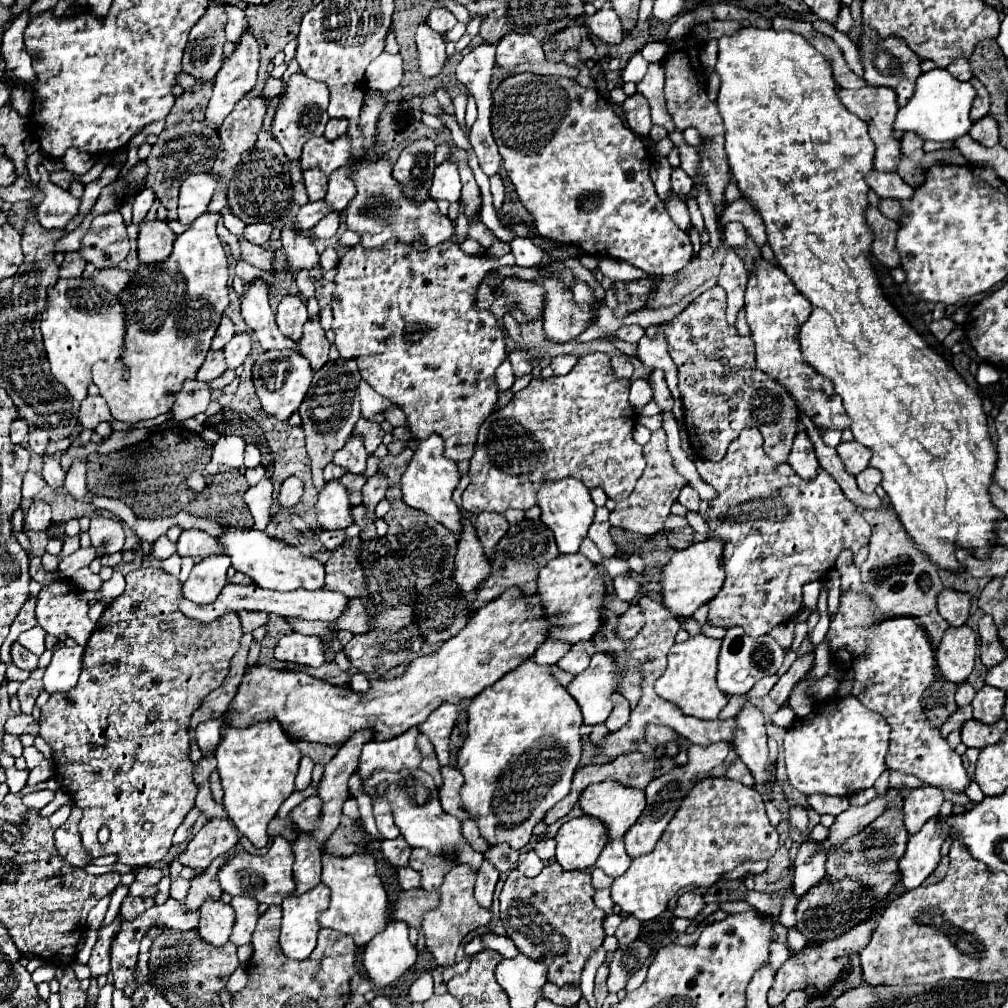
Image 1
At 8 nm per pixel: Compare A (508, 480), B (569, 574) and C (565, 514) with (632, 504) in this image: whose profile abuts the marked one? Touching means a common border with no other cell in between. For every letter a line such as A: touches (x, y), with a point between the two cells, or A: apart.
A: touches (639, 477)
B: apart
C: apart

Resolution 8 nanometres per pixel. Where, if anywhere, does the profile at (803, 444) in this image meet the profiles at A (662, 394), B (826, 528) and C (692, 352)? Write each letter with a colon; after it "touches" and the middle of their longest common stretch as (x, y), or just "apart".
A: apart
B: touches (799, 475)
C: touches (791, 446)

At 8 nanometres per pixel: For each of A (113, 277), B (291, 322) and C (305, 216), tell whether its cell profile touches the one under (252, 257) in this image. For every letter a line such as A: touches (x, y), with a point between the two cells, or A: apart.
A: apart
B: apart
C: apart

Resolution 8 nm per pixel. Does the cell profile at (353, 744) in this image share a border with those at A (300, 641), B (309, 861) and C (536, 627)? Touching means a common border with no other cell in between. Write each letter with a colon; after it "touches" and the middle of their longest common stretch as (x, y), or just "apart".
A: apart
B: touches (314, 839)
C: touches (360, 730)

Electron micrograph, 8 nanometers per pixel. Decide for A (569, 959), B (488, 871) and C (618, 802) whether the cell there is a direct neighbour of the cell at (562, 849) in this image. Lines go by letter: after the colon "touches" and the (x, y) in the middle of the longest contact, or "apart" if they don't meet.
A: touches (567, 869)
B: apart
C: touches (601, 824)

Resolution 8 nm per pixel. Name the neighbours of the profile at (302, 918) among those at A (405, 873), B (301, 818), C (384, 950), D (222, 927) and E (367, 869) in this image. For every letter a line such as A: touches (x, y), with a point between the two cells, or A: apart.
A: apart
B: apart
C: apart
D: apart
E: touches (328, 902)

